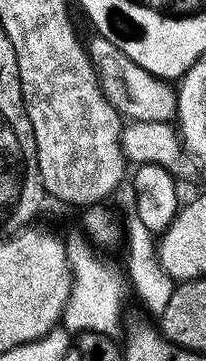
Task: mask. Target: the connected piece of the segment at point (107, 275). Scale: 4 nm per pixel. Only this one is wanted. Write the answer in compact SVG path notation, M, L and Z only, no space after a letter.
M77 249L68 254L69 297L65 300L65 309L61 312L60 324L66 333L101 333L104 337L113 337L122 328L121 321L121 281L96 257L85 249Z

